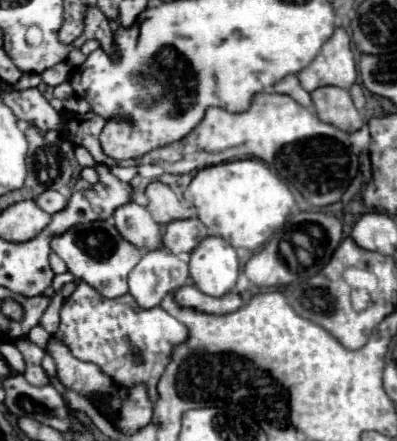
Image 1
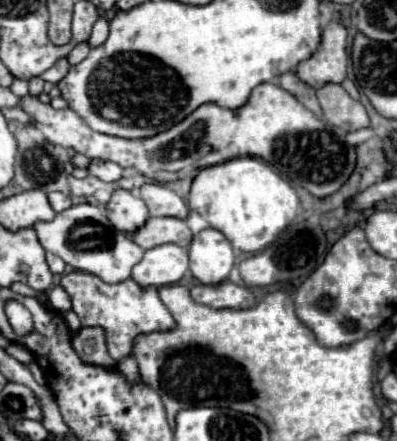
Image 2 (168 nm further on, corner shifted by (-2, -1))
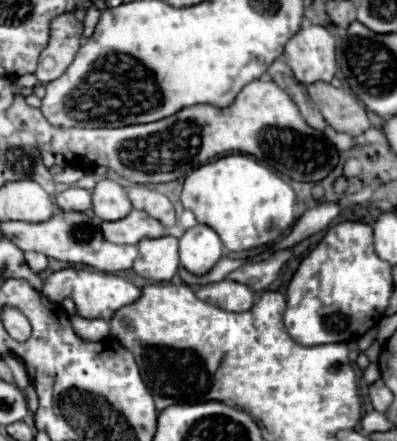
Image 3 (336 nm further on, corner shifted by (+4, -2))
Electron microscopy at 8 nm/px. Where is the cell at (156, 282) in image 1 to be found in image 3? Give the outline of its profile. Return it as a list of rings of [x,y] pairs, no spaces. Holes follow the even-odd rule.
[[[164,236],[158,240],[142,240],[138,244],[140,256],[134,260],[132,270],[154,282],[170,282],[178,272],[178,240],[174,236]]]

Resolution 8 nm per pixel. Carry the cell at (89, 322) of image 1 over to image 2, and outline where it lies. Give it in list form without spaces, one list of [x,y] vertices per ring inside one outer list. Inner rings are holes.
[[[72,271],[60,277],[60,287],[72,299],[72,311],[80,317],[82,327],[102,327],[106,331],[106,345],[110,357],[120,361],[132,353],[136,335],[150,331],[166,331],[174,327],[170,311],[158,297],[156,287],[140,287],[134,279],[122,283],[106,283],[100,277],[84,271]]]

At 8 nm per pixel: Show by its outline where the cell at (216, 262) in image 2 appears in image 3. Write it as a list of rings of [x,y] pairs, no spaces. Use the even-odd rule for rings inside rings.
[[[196,224],[180,238],[180,264],[194,276],[208,274],[222,258],[222,240],[206,224]]]

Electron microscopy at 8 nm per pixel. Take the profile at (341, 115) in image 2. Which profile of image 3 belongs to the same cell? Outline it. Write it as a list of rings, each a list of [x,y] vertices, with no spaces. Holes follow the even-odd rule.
[[[316,82],[308,86],[308,94],[312,102],[322,112],[324,120],[336,130],[346,132],[350,136],[358,136],[370,128],[364,104],[352,94],[334,88],[326,82]]]

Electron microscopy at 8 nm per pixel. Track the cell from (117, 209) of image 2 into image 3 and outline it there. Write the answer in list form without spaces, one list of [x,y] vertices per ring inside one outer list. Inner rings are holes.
[[[106,178],[98,182],[98,186],[92,192],[92,198],[94,198],[92,210],[100,220],[116,222],[128,216],[128,212],[132,212],[132,202],[128,200],[126,188],[116,184],[114,180]]]

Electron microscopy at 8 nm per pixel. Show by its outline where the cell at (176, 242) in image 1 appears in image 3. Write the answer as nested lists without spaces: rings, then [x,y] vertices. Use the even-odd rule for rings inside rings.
[[[132,210],[126,218],[118,222],[102,222],[104,238],[108,238],[114,244],[132,244],[136,246],[144,238],[160,238],[168,236],[168,230],[158,220],[152,220],[146,212]]]

